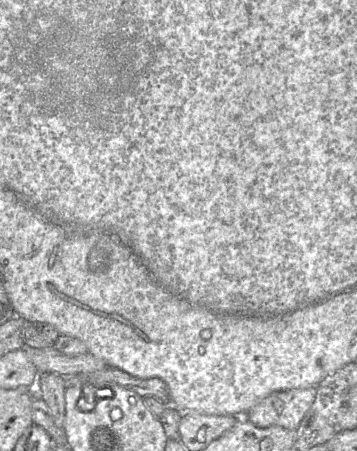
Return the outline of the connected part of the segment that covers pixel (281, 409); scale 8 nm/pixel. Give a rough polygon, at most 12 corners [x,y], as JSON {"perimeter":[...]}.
{"perimeter":[[316,387],[273,392],[243,417],[296,431]]}

